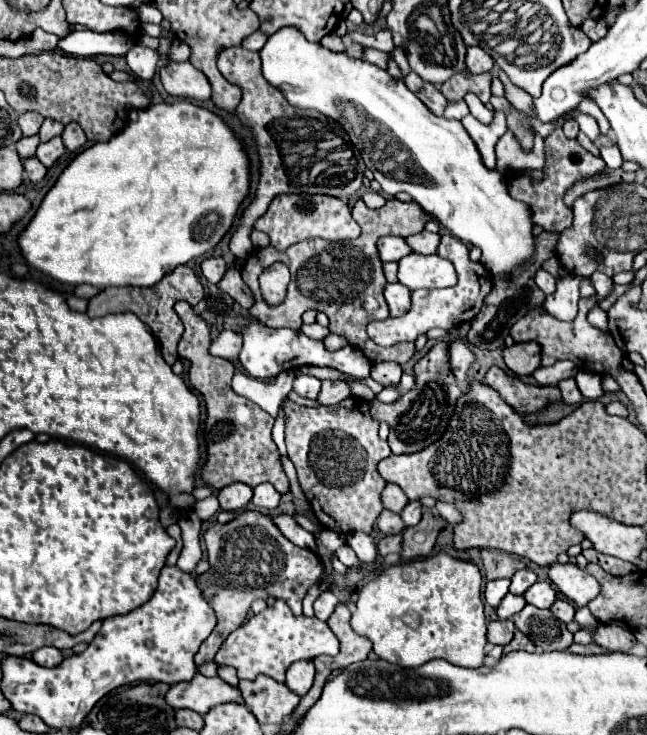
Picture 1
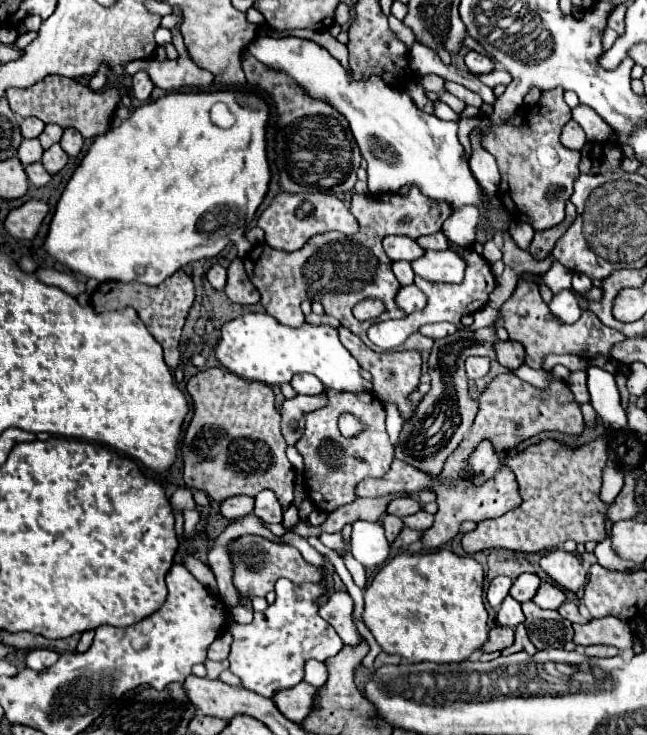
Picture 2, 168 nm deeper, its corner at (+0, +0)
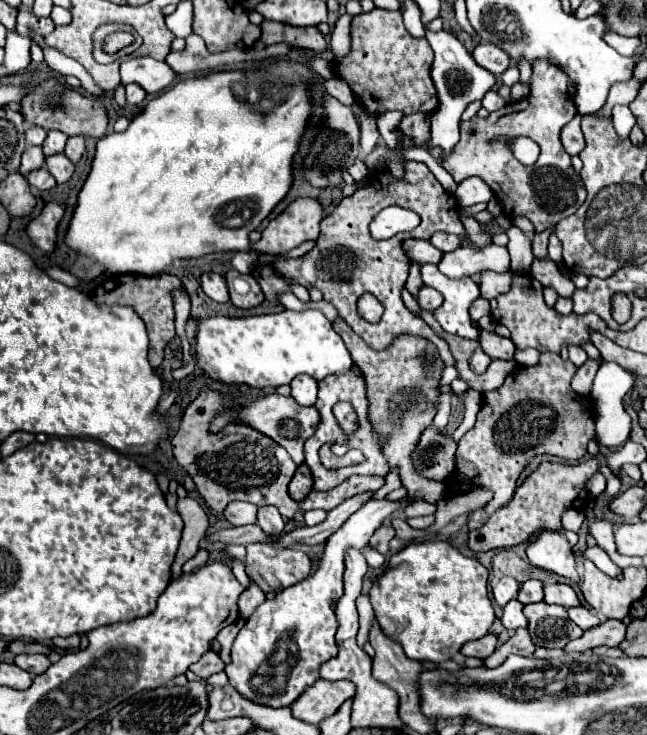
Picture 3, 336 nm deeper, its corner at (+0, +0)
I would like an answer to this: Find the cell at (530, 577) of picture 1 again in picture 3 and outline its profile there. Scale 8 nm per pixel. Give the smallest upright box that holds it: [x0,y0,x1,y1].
[516,580,544,604]

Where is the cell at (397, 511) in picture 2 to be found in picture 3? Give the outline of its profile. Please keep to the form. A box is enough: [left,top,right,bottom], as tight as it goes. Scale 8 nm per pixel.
[404,500,436,518]

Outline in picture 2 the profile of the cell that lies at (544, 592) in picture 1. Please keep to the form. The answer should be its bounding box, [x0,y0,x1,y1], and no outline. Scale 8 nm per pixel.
[532,582,566,608]

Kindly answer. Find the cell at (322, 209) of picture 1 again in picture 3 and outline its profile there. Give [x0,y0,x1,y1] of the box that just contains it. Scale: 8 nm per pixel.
[250,198,324,254]

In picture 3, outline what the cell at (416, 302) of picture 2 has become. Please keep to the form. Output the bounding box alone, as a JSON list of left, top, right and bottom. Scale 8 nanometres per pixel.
[416,286,444,312]

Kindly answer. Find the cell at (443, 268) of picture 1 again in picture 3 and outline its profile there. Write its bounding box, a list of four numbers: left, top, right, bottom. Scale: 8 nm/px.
[438,244,510,278]

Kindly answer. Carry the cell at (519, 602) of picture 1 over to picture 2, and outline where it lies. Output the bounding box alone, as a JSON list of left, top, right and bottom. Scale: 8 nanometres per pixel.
[498,596,524,628]

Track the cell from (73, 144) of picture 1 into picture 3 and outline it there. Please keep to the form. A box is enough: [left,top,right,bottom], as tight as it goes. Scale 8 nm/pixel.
[64,136,86,164]

